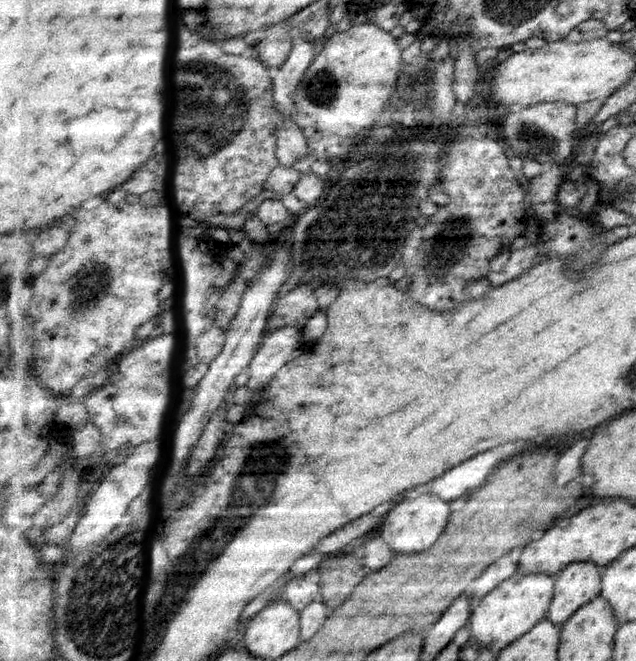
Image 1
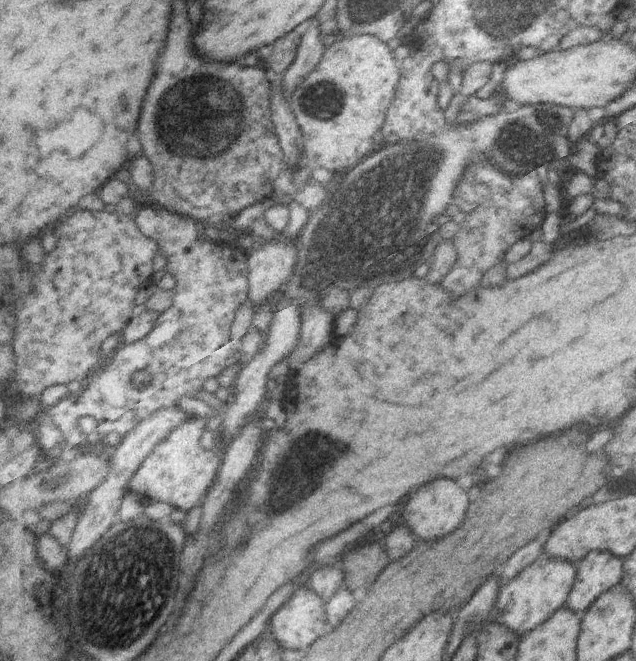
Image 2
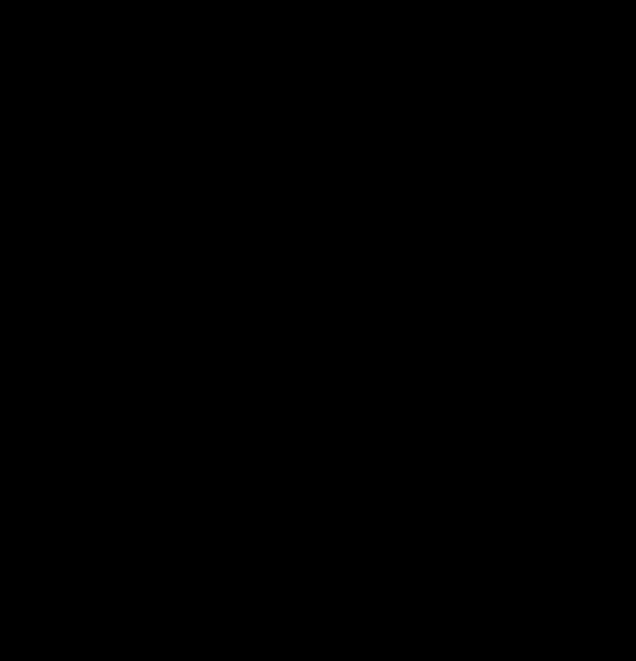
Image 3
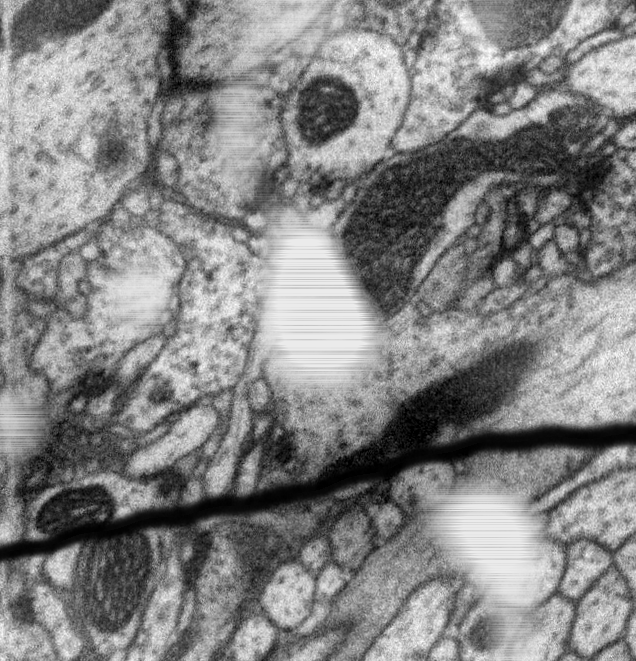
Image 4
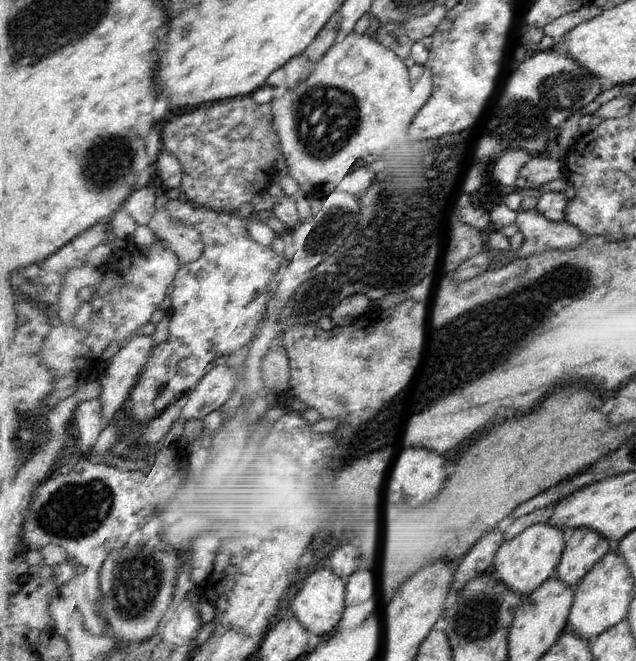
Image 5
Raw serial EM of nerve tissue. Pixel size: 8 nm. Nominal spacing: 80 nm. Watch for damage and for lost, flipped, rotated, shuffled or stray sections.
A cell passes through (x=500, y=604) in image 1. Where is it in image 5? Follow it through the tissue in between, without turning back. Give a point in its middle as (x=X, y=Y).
(x=526, y=563)

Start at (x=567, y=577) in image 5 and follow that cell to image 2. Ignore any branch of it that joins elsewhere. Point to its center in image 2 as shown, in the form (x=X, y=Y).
(x=600, y=571)

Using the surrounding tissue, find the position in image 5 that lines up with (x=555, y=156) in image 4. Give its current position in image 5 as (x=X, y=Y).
(x=538, y=125)

